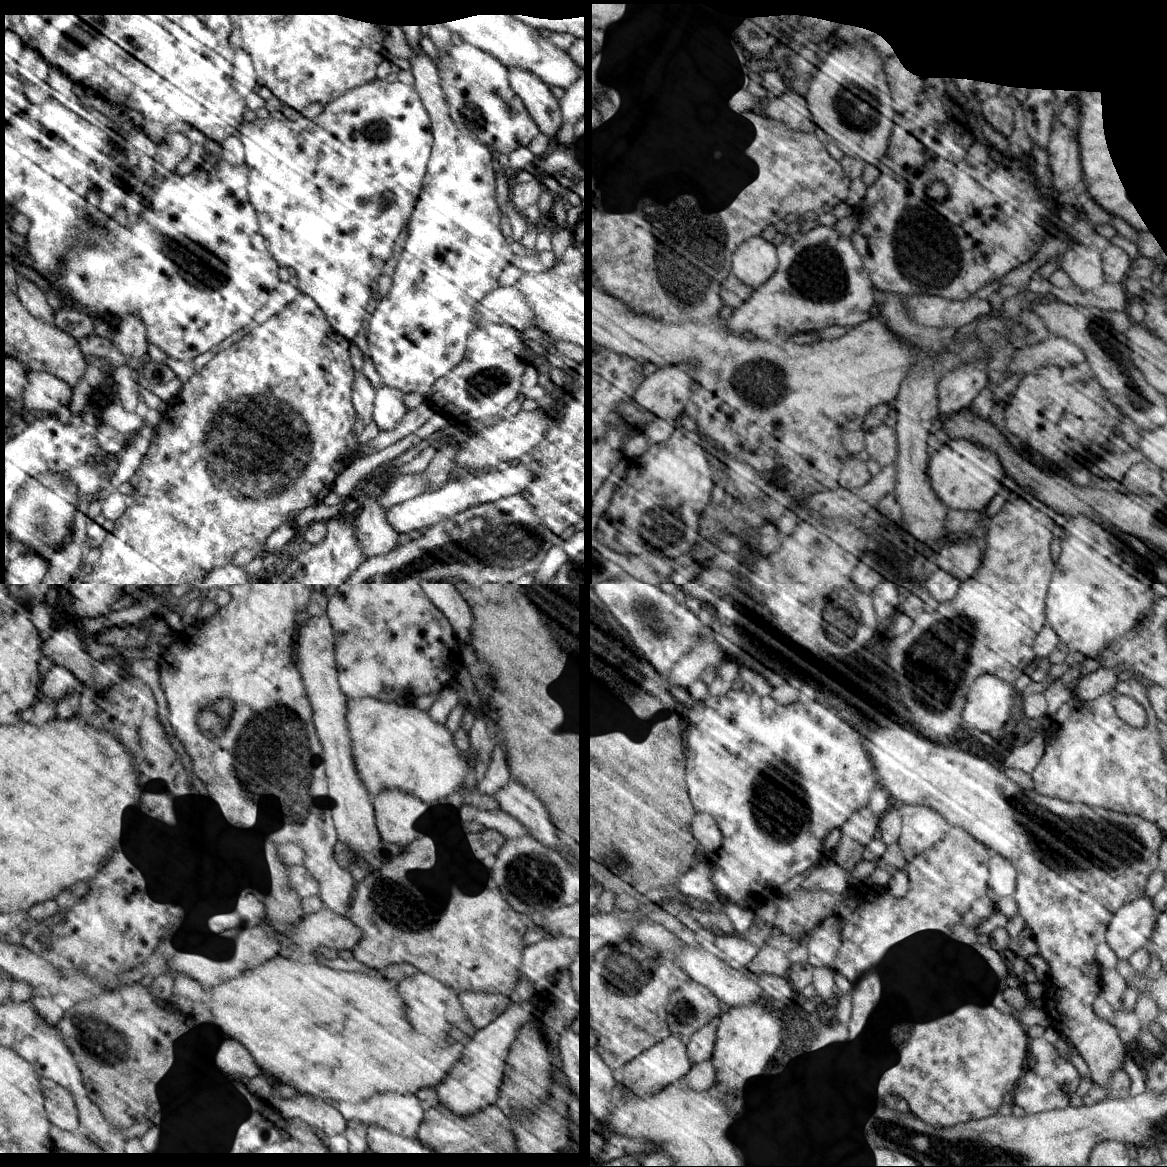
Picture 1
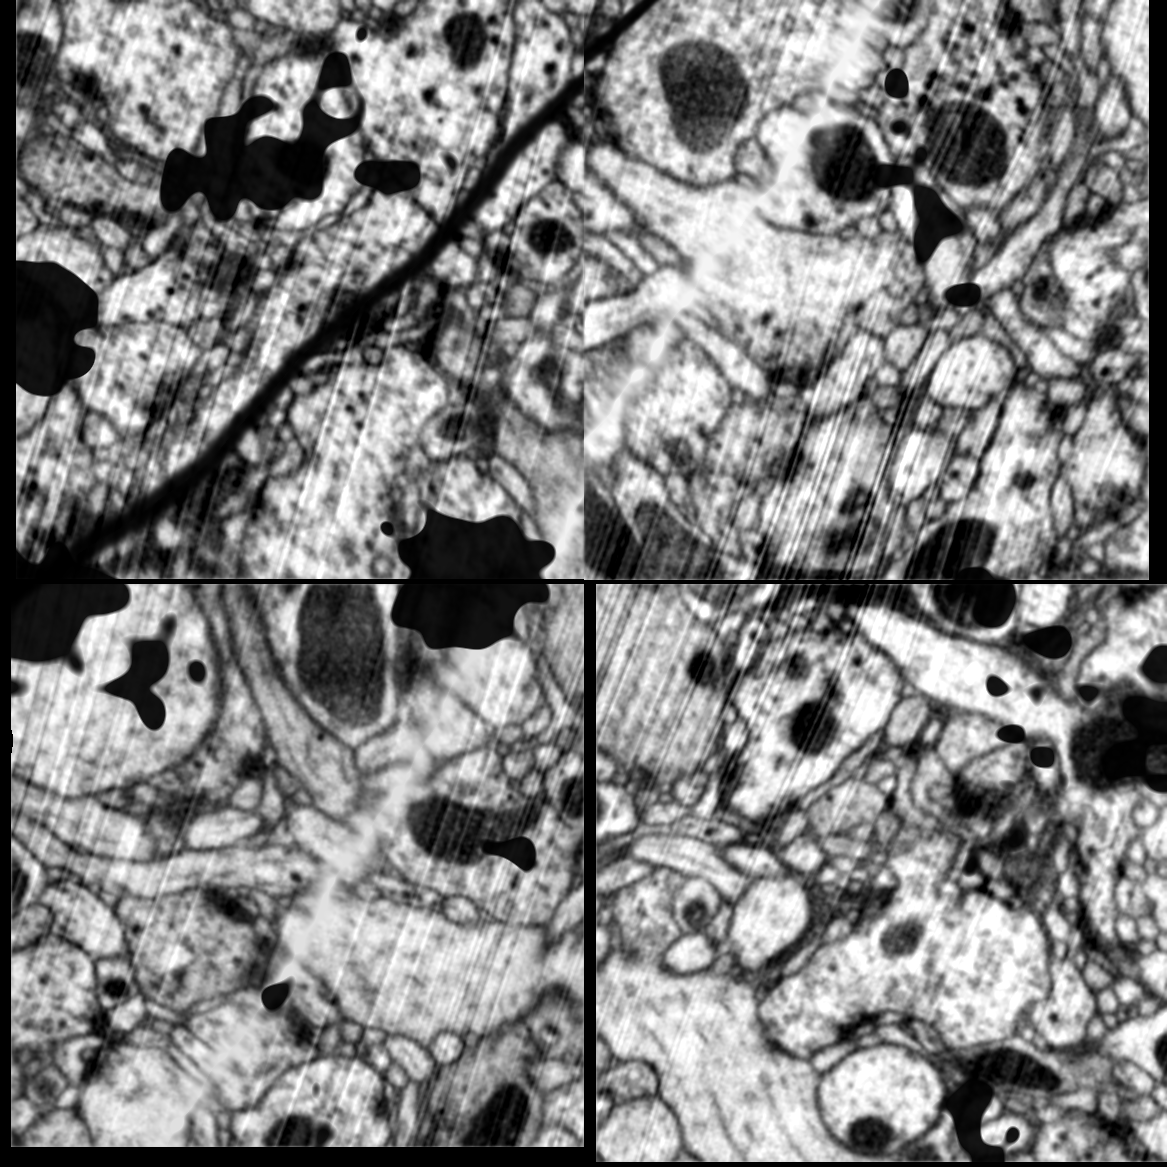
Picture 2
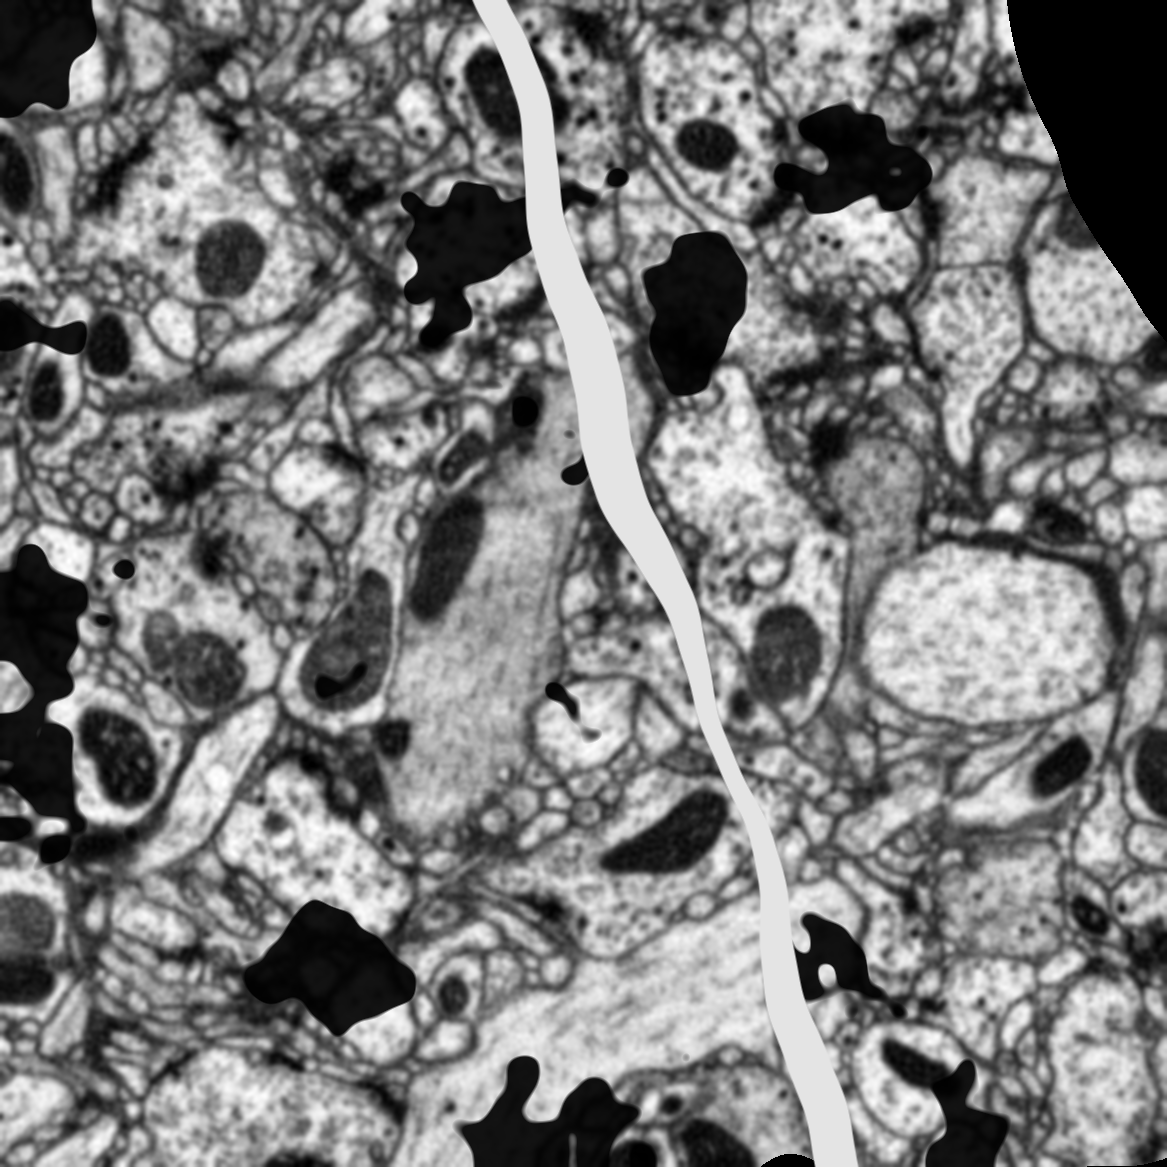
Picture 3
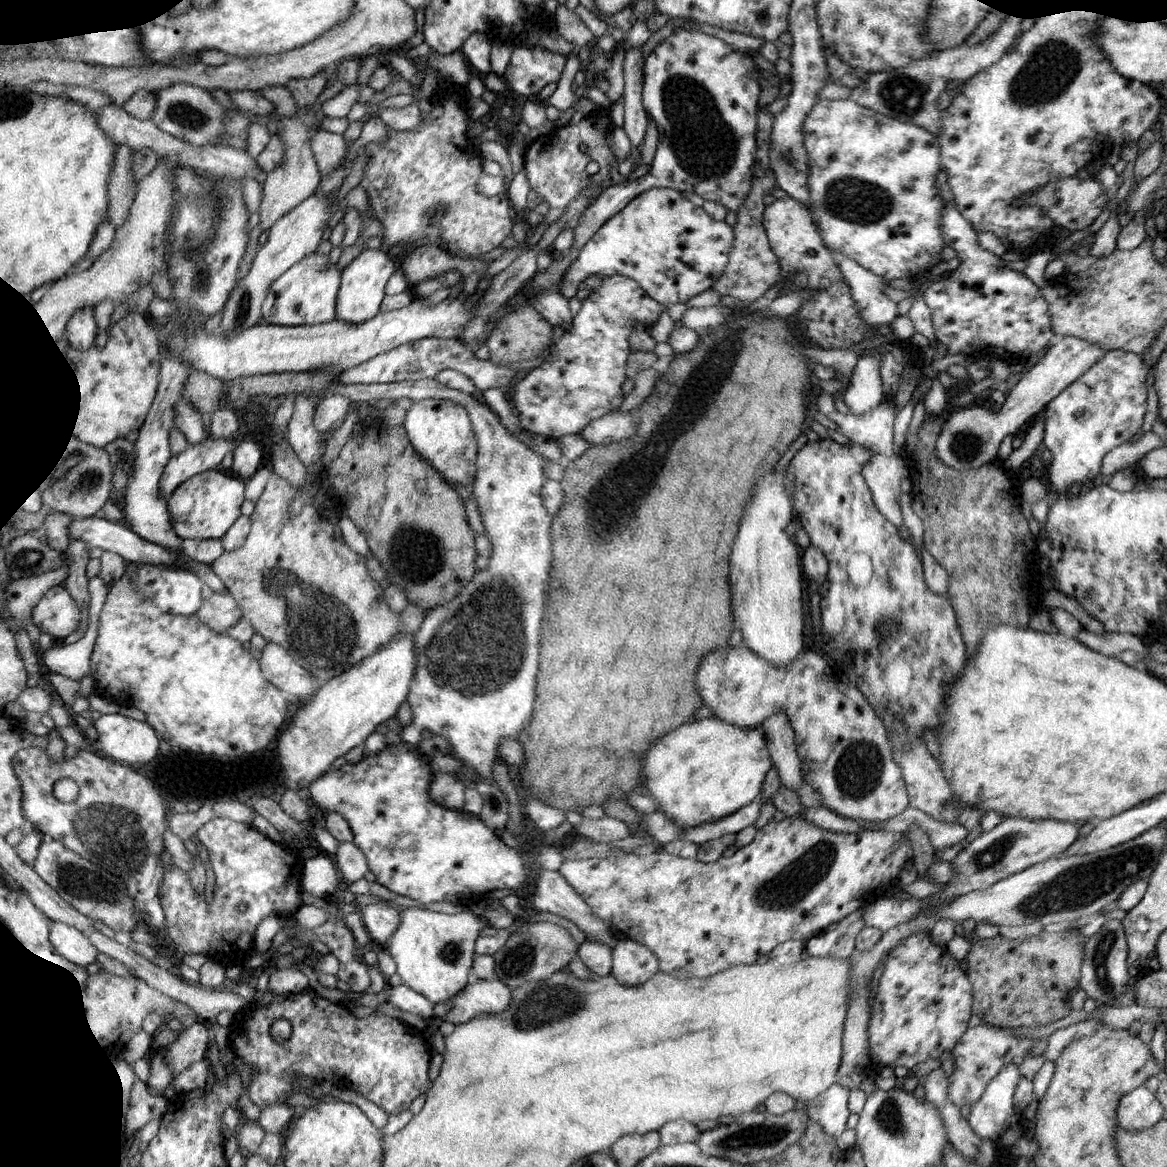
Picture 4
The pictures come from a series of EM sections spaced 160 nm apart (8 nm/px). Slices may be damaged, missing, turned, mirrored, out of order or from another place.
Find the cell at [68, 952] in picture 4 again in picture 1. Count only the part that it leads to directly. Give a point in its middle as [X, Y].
[1129, 927]

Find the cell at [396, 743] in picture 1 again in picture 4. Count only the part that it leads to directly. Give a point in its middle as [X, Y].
[703, 774]

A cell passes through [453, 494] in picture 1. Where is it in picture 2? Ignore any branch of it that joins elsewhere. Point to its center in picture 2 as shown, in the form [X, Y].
[587, 326]

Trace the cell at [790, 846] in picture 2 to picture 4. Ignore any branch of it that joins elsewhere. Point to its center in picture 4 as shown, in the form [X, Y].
[381, 921]

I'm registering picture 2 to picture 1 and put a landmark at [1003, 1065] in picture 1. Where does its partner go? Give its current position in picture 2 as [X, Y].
[1021, 983]

